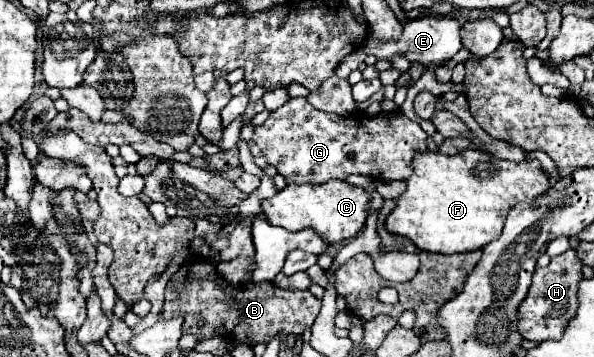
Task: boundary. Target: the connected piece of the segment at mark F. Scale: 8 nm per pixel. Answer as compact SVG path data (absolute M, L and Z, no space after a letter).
M467 149L451 157L443 153L421 153L413 159L413 175L405 183L407 189L397 199L397 207L387 217L385 227L389 233L405 235L421 251L433 253L465 253L485 247L501 235L505 217L513 205L535 201L539 195L551 189L551 181L543 173L537 159L513 163L477 149Z

